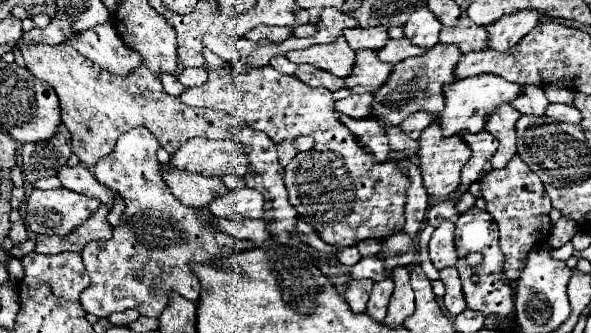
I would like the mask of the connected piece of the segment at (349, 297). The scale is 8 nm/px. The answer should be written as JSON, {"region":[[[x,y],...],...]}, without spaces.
{"region":[[[348,279],[344,297],[346,297],[346,303],[350,305],[350,309],[354,313],[366,311],[366,303],[368,303],[372,285],[374,285],[374,281],[370,281],[370,279]]]}

